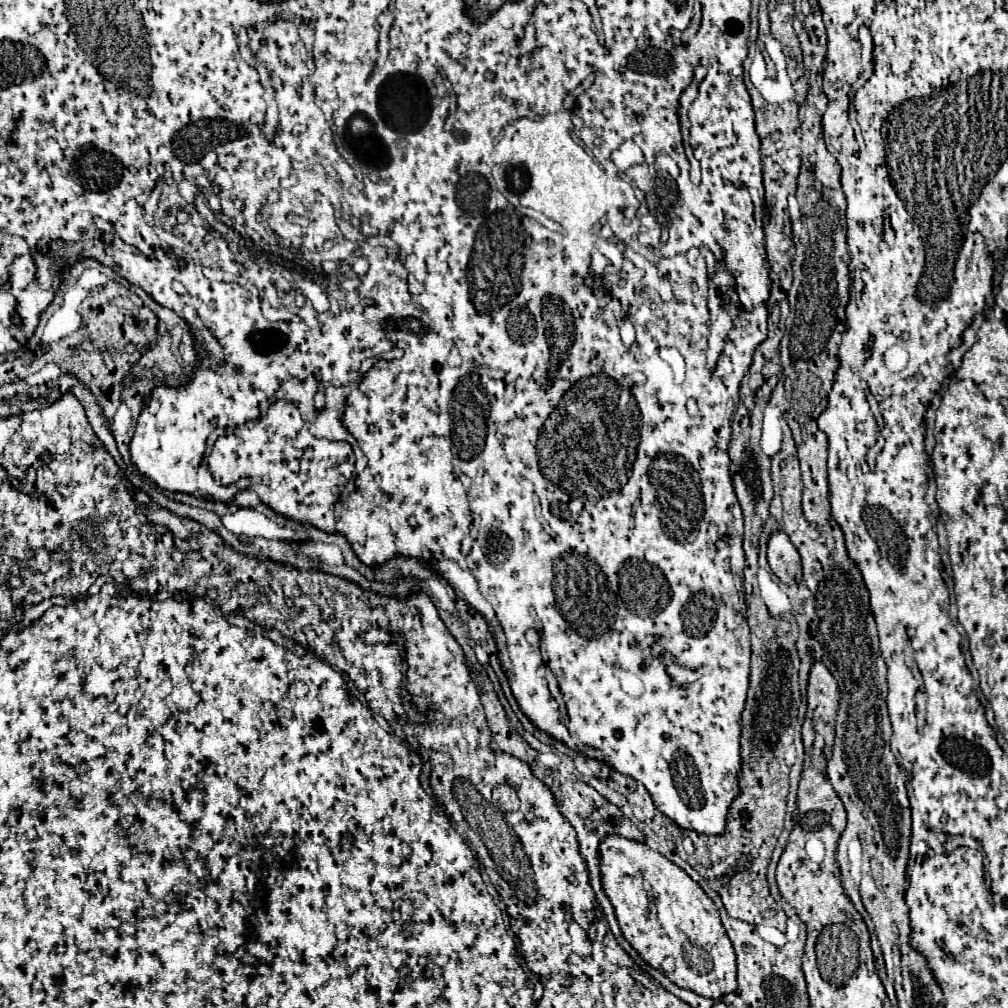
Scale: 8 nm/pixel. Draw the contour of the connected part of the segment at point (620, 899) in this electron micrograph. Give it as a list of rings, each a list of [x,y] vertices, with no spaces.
[[[606,836],[600,844],[602,886],[608,894],[624,938],[676,986],[718,1000],[736,990],[736,954],[720,922],[716,904],[682,868],[646,844]]]

